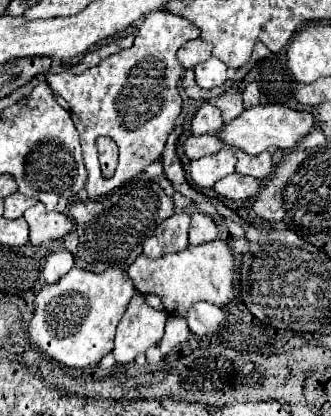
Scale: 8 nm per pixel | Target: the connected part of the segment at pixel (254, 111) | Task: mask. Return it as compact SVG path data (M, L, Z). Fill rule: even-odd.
M257 105L251 109L245 109L237 119L223 125L219 131L219 139L225 145L237 147L249 155L259 155L267 149L293 149L299 139L303 139L313 127L313 115L307 111L295 111L285 105Z

